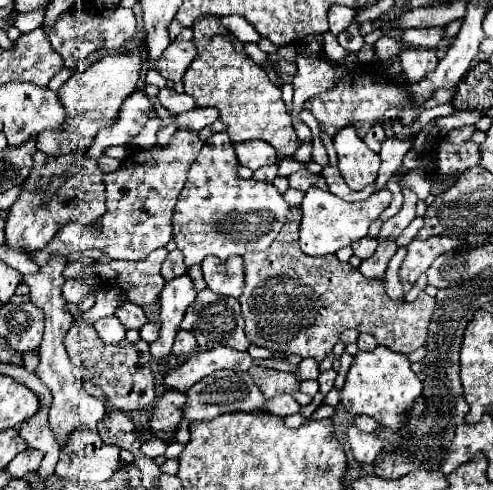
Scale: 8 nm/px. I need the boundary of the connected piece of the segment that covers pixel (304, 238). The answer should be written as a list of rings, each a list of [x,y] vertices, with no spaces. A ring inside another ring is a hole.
[[[311,187],[301,203],[301,211],[303,211],[303,221],[301,221],[301,239],[299,245],[303,249],[303,253],[307,255],[329,255],[335,253],[341,247],[347,247],[355,241],[359,241],[361,237],[367,235],[369,225],[379,219],[383,215],[383,211],[389,207],[391,203],[391,191],[389,189],[381,189],[377,193],[373,193],[369,199],[359,201],[359,203],[347,203],[341,197],[325,191],[325,189],[317,189]]]

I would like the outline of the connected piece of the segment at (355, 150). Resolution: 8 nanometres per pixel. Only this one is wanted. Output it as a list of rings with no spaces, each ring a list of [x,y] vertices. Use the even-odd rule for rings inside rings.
[[[355,127],[341,129],[333,137],[333,145],[337,151],[339,171],[353,191],[361,191],[363,187],[375,183],[381,159],[363,143],[363,139],[357,137]]]

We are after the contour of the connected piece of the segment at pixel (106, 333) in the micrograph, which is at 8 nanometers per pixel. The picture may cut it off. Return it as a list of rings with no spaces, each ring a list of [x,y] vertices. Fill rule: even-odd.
[[[115,315],[99,319],[95,323],[95,329],[105,343],[119,343],[125,339],[125,333],[127,333],[127,329],[121,325],[121,321]]]

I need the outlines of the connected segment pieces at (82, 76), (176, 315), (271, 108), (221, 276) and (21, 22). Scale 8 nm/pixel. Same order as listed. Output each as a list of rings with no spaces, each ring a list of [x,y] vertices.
[[[135,47],[123,55],[109,55],[93,63],[83,73],[73,73],[65,85],[59,89],[61,103],[67,109],[67,119],[59,129],[43,131],[37,137],[37,149],[45,155],[65,155],[87,151],[99,133],[99,129],[107,127],[117,119],[117,111],[121,111],[121,103],[137,89],[141,63],[145,61],[145,47]]]
[[[181,275],[165,283],[161,291],[161,329],[159,339],[151,343],[153,357],[165,357],[171,353],[171,345],[175,341],[177,331],[181,329],[181,319],[187,307],[195,301],[197,289],[189,275]]]
[[[203,15],[193,23],[193,33],[197,57],[183,75],[185,93],[191,95],[199,107],[219,109],[219,119],[229,125],[229,137],[233,143],[263,139],[271,143],[277,153],[291,157],[299,147],[299,139],[295,135],[293,121],[285,111],[281,89],[271,83],[261,65],[245,53],[243,43],[225,25],[221,25],[219,17]]]
[[[235,255],[235,257],[229,257],[227,261],[207,257],[201,263],[201,271],[203,271],[203,279],[207,281],[207,287],[211,291],[227,295],[227,297],[235,297],[235,299],[241,295],[243,281],[245,281],[241,257]]]
[[[41,7],[41,9],[35,9],[35,11],[27,11],[27,13],[17,13],[13,25],[15,25],[21,33],[33,31],[33,29],[41,27],[43,17],[45,17],[45,11],[47,11],[47,7]]]

